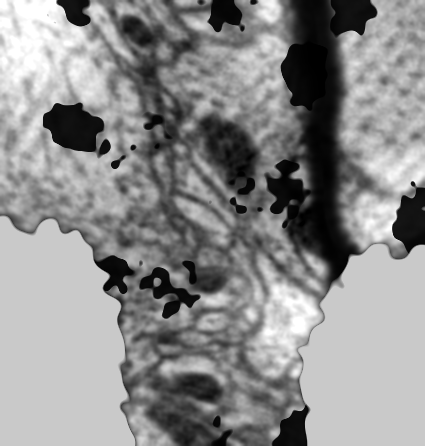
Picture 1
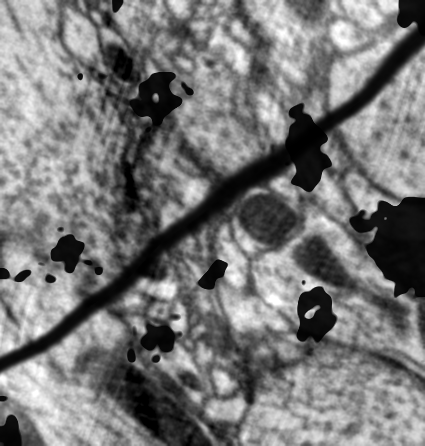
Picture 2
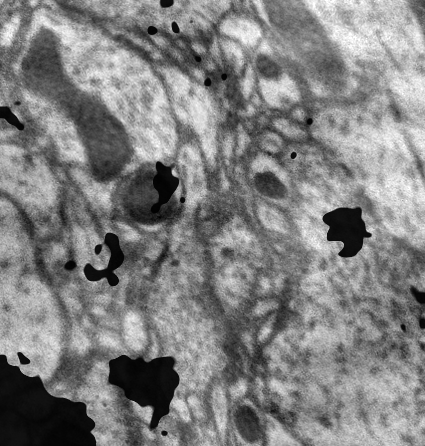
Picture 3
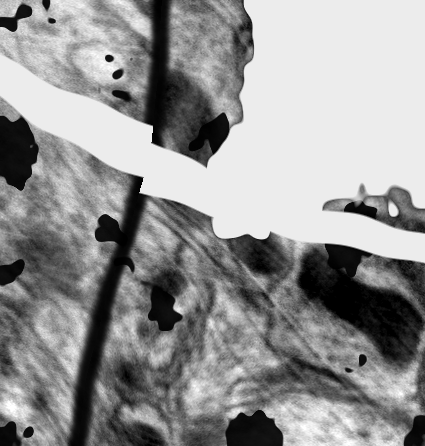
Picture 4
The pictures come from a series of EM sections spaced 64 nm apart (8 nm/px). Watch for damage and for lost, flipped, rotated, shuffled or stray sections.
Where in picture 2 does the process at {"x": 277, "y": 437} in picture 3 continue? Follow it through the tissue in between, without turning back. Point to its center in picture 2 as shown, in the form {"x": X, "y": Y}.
{"x": 81, "y": 36}

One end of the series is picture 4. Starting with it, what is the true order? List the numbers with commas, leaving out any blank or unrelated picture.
4, 1, 3, 2

